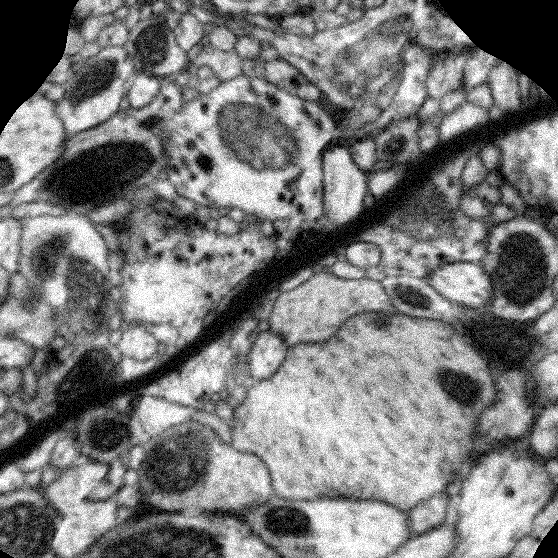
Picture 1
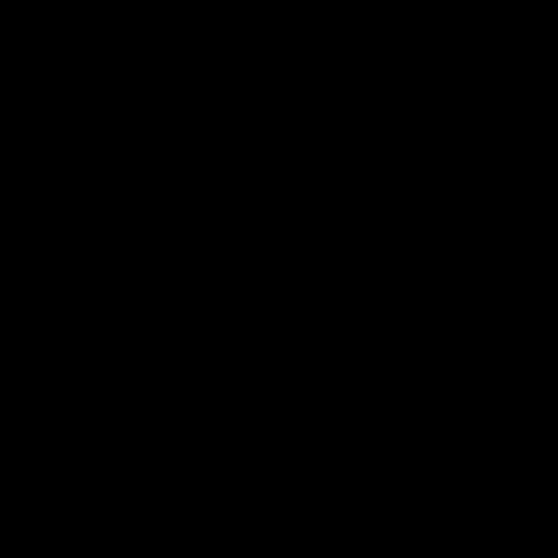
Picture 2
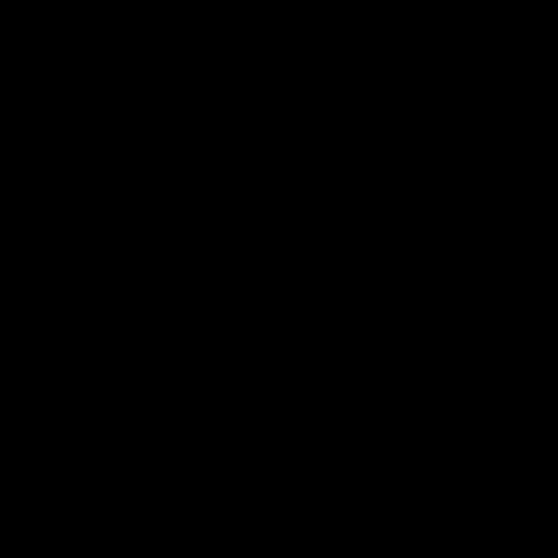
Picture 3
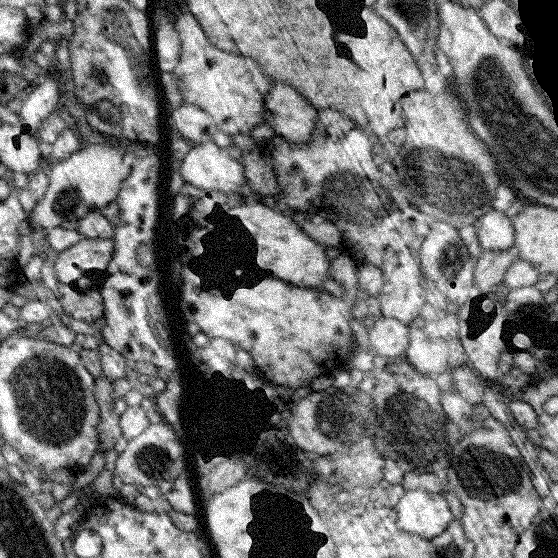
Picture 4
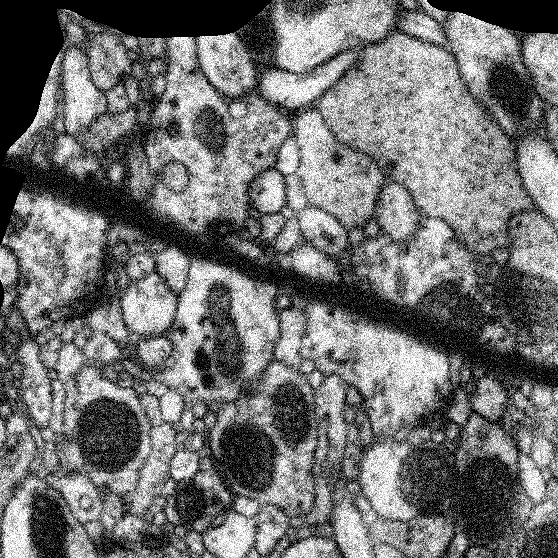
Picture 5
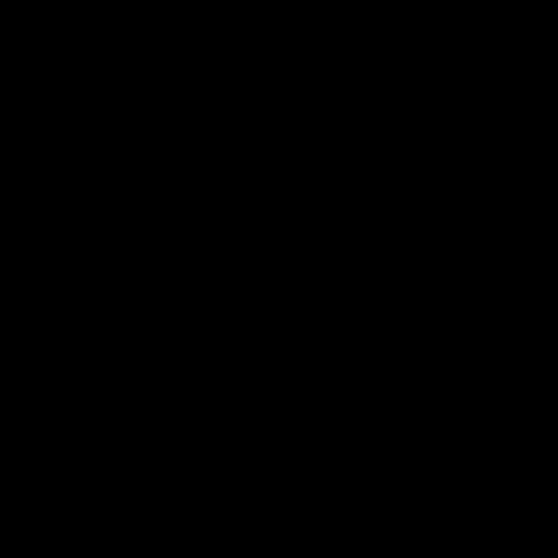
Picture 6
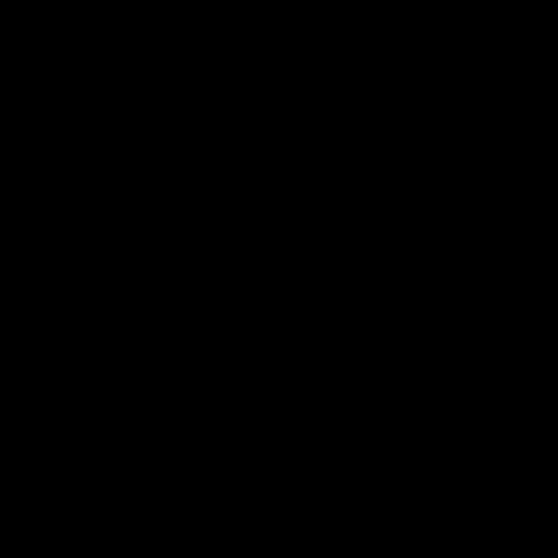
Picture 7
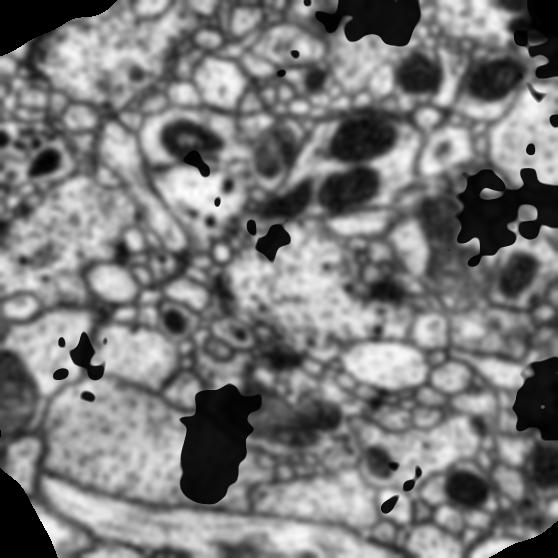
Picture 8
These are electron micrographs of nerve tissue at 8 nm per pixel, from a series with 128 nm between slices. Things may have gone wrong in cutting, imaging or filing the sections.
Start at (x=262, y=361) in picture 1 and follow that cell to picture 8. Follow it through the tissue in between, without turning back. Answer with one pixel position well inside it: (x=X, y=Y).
(x=185, y=390)

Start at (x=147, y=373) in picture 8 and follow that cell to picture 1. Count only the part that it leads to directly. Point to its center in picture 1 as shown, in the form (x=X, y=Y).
(x=318, y=305)

